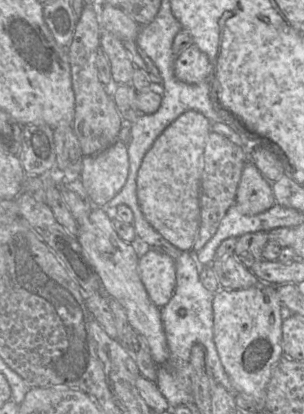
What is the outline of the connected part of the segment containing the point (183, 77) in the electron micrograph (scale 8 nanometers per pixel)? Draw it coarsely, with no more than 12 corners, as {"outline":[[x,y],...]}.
{"outline":[[192,44],[174,61],[181,82],[210,77],[207,55]]}

